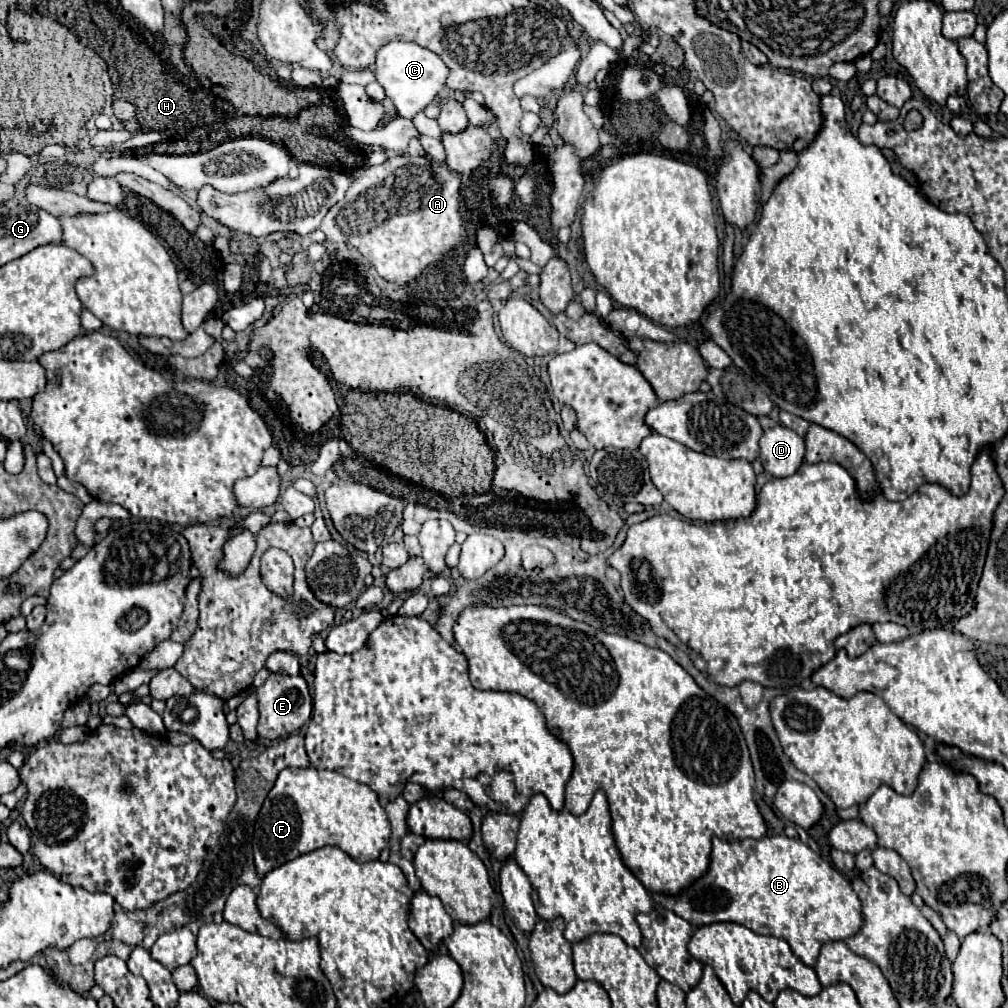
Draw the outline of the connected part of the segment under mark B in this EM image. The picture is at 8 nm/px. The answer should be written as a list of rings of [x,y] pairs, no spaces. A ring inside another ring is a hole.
[[[787,835],[743,839],[735,843],[727,843],[713,837],[709,871],[691,887],[687,887],[681,895],[653,895],[653,899],[663,907],[675,911],[679,917],[683,917],[695,927],[719,921],[733,921],[749,927],[755,933],[781,937],[789,943],[791,951],[809,967],[815,965],[821,945],[825,945],[827,941],[841,941],[853,937],[853,933],[857,933],[857,929],[861,929],[863,925],[861,901],[851,889],[851,883],[843,879],[841,873],[837,873],[825,859],[821,859],[821,855],[811,851],[803,841],[789,839]]]

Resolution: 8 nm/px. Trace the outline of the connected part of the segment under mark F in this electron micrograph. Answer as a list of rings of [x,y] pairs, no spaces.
[[[287,767],[279,773],[255,823],[253,857],[257,877],[263,879],[283,863],[325,845],[343,849],[357,863],[375,861],[389,845],[389,837],[391,825],[385,809],[365,783],[353,781],[335,771]]]

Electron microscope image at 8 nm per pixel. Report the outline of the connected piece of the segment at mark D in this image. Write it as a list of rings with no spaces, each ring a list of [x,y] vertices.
[[[789,427],[767,429],[759,441],[759,457],[773,477],[793,475],[805,457],[805,441]]]

